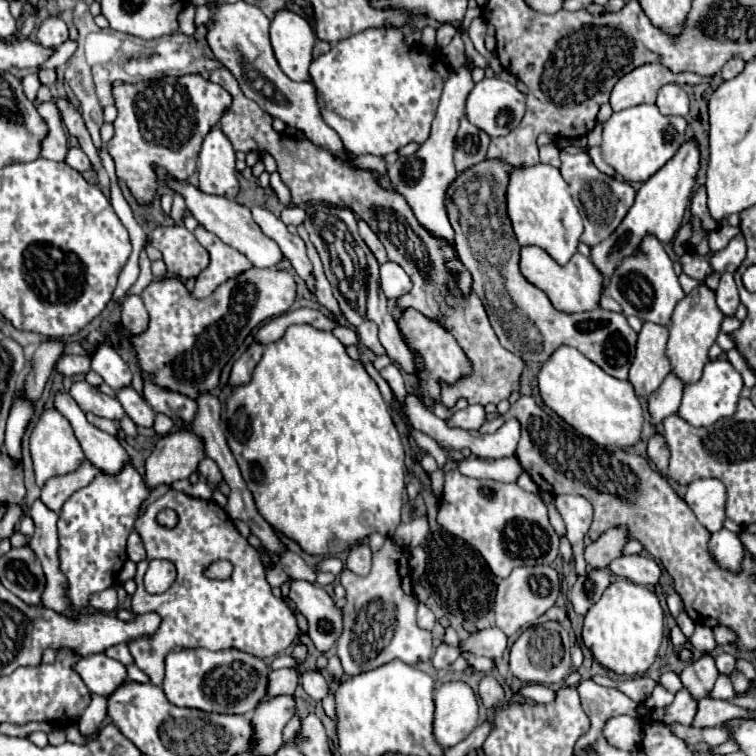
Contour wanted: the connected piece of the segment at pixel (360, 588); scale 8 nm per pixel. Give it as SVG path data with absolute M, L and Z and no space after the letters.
M386 538L384 546L372 556L372 570L368 576L360 578L350 570L340 574L340 584L346 590L344 632L336 642L338 658L346 676L358 676L362 672L374 670L394 658L406 664L426 662L432 656L432 634L416 626L416 598L412 592L408 554Z

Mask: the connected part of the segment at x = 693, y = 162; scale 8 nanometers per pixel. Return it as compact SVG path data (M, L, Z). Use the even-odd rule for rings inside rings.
M692 138L692 140L684 142L680 146L680 150L654 176L650 176L650 180L646 180L642 184L642 188L636 192L634 206L630 208L630 212L622 220L622 224L616 228L616 232L608 240L600 242L600 246L592 248L590 258L598 266L598 270L604 274L604 278L606 278L604 284L608 284L612 270L616 270L616 262L620 262L620 258L626 258L628 254L636 252L636 246L640 244L640 238L644 238L644 234L656 234L662 244L668 244L674 238L676 230L682 224L686 206L690 202L698 168L700 168L700 148L698 148L696 138Z

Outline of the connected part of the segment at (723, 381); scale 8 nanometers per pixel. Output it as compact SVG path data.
M726 358L710 360L710 362L706 362L706 366L702 370L700 380L684 386L684 396L682 396L682 402L678 408L678 416L696 428L712 426L712 422L732 416L736 412L736 402L740 400L742 386L744 386L742 376L734 370L734 366Z

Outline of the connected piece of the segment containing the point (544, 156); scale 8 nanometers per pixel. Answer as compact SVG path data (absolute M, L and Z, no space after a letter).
M548 144L548 146L542 146L540 148L540 162L544 162L544 164L552 164L552 166L560 166L560 152L558 152L558 148L556 148L556 144Z

